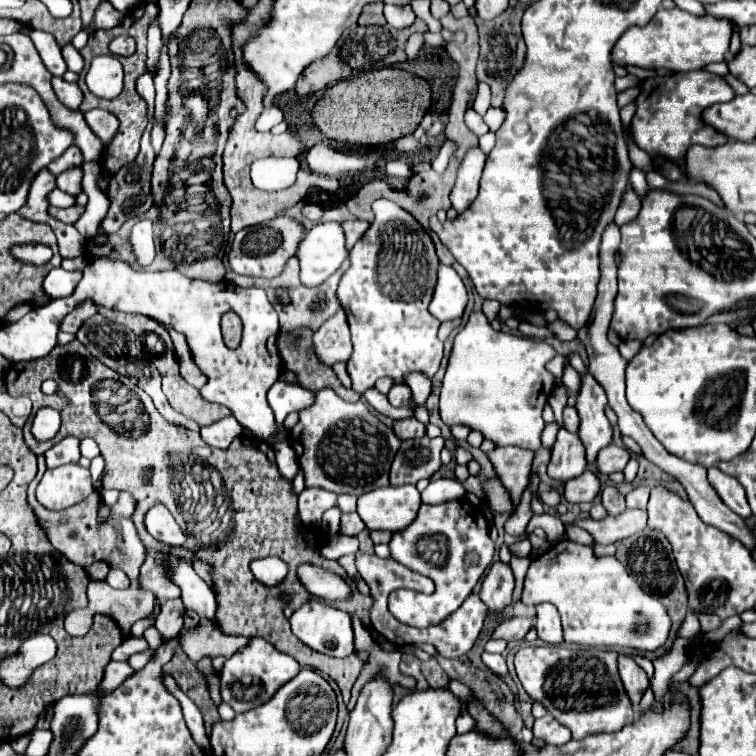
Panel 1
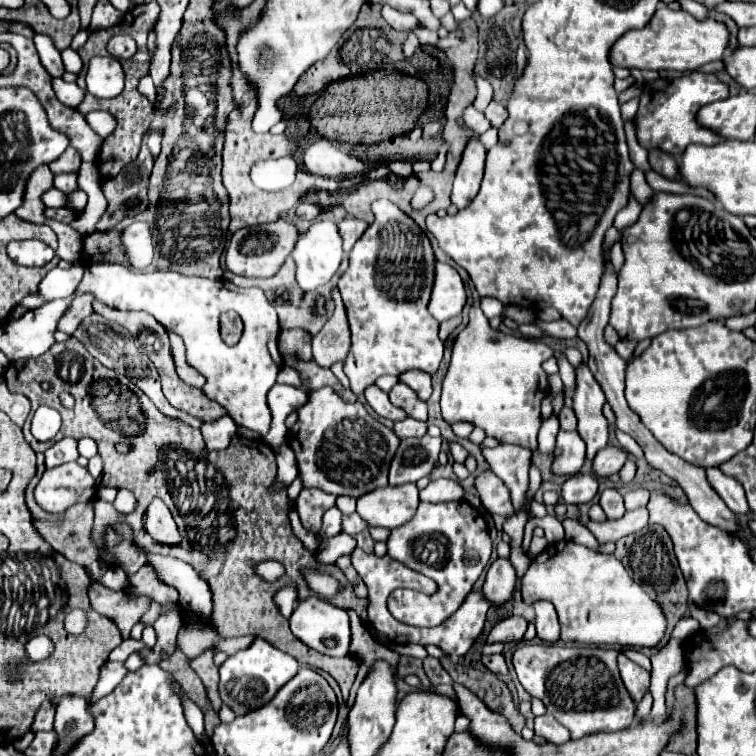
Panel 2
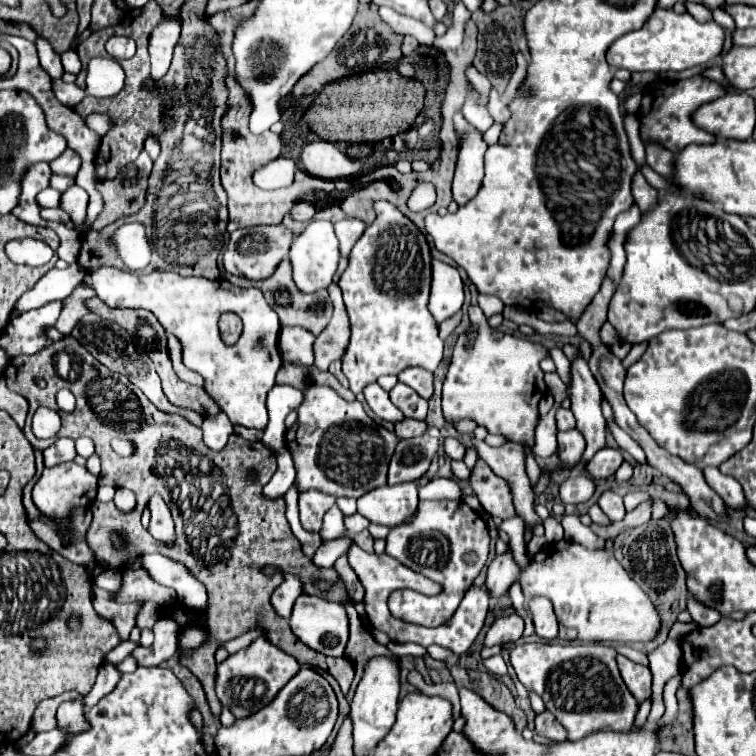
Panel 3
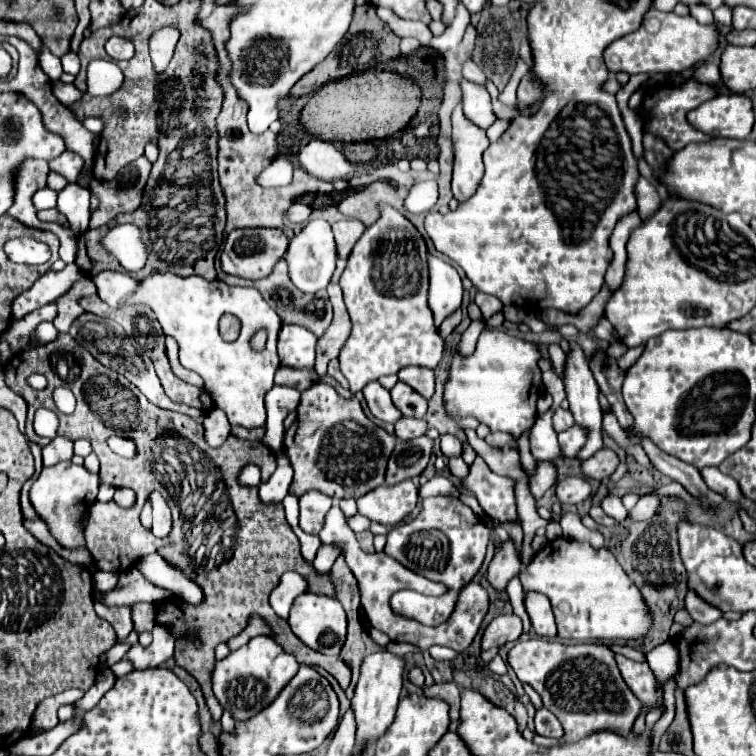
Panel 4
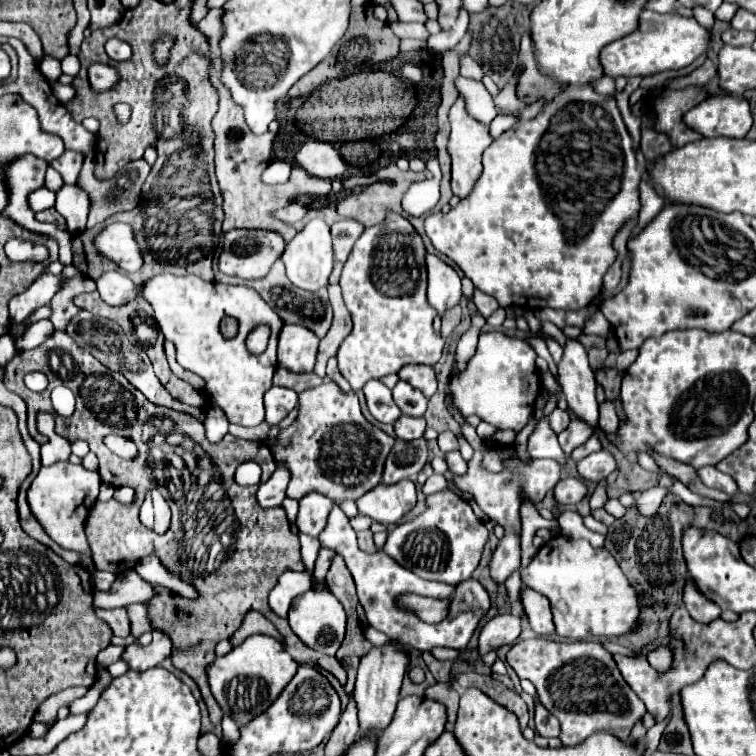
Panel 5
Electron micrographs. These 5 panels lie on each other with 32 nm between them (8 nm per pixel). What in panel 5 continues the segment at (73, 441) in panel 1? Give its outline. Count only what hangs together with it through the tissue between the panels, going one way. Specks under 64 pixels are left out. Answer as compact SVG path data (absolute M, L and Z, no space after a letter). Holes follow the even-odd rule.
M52 436L44 446L42 446L42 466L56 464L60 460L68 460L72 454L70 442L62 436Z

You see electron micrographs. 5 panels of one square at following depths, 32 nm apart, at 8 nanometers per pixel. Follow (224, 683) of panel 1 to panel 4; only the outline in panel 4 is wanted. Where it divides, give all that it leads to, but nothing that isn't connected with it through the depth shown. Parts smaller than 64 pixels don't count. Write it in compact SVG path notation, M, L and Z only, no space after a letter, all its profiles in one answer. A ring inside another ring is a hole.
M256 636L240 650L228 654L226 660L216 662L212 672L214 694L224 710L234 716L234 720L248 720L262 708L272 704L272 700L280 694L280 690L290 682L296 672L298 662L292 654L284 652L274 640L270 640L270 636Z

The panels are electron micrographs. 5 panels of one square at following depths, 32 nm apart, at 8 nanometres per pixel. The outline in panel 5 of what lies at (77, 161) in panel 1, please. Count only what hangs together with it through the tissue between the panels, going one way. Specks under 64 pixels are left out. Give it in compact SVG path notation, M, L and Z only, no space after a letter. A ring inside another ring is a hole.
M66 150L60 158L52 160L50 166L62 174L62 178L64 178L66 184L76 184L76 176L80 174L82 162L84 162L84 156L82 154L72 152L72 150Z

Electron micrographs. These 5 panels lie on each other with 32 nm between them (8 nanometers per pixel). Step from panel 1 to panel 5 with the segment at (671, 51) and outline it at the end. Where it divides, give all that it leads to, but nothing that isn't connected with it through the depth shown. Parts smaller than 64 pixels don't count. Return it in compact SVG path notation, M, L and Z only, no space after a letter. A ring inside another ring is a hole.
M644 10L640 16L640 28L612 44L608 44L602 54L602 66L608 76L650 76L664 70L682 70L690 66L698 56L706 54L710 48L710 30L700 26L694 18L684 18L678 14L658 14Z

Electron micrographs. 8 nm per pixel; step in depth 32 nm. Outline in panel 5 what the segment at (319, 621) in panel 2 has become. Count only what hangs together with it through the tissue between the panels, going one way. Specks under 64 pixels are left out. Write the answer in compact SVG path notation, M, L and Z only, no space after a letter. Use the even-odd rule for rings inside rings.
M308 590L304 594L300 594L298 598L294 598L290 612L288 612L288 622L292 632L312 650L318 650L322 654L334 656L344 640L344 632L346 632L346 612L342 608L342 604L326 590L316 592L316 590Z

